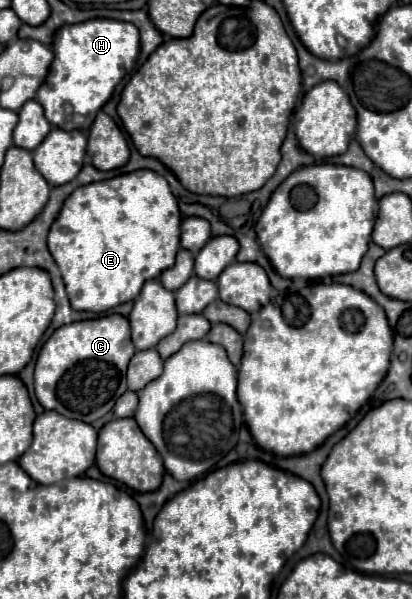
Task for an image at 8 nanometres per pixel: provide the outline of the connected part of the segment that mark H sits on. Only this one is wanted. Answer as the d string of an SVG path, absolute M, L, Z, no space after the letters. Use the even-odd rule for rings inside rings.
M92 18L58 28L54 34L52 50L54 60L46 80L36 92L36 100L42 104L44 114L52 126L62 130L88 130L92 118L112 96L116 84L134 68L134 60L140 50L140 36L138 28L130 22ZM74 114L84 116L84 124L74 124Z

